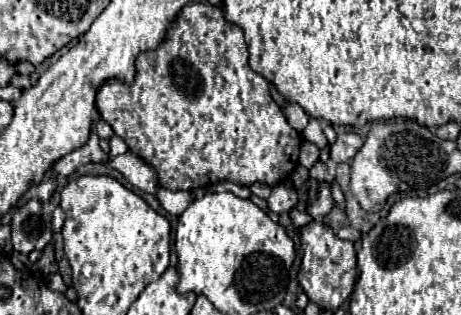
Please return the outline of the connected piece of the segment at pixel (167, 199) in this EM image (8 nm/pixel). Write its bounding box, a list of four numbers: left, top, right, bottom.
[156,187,192,215]

